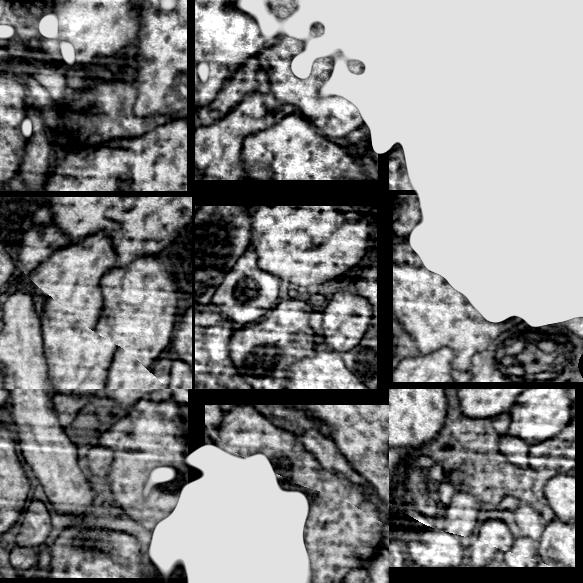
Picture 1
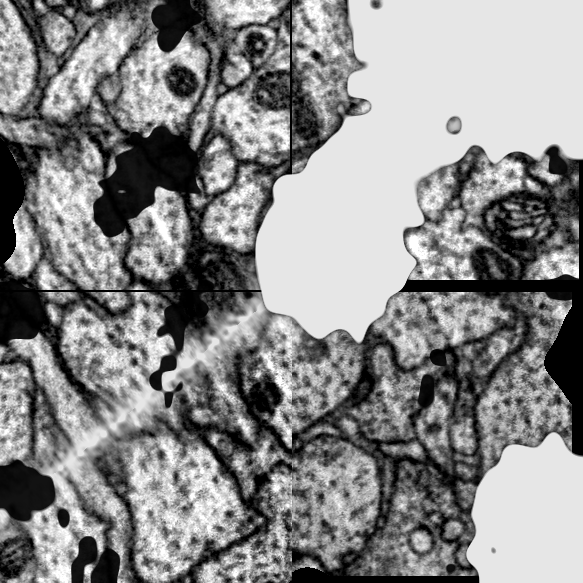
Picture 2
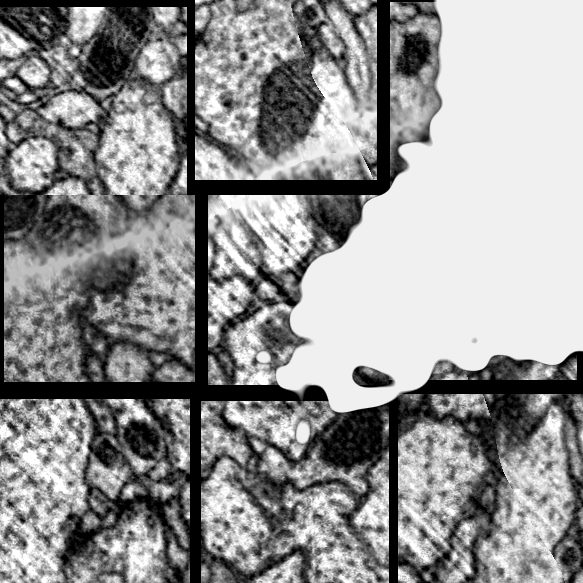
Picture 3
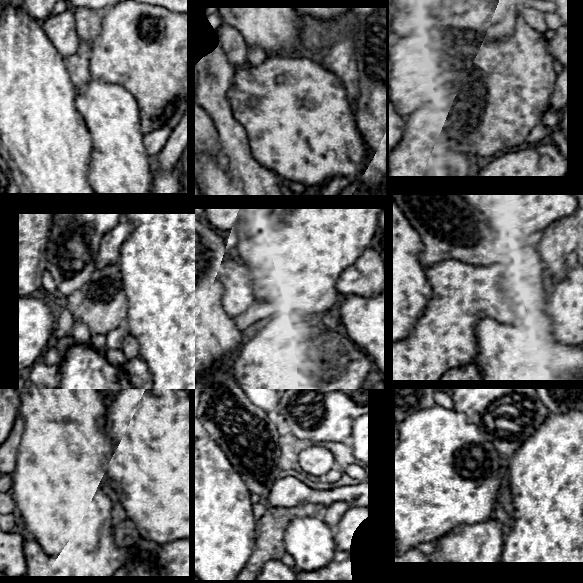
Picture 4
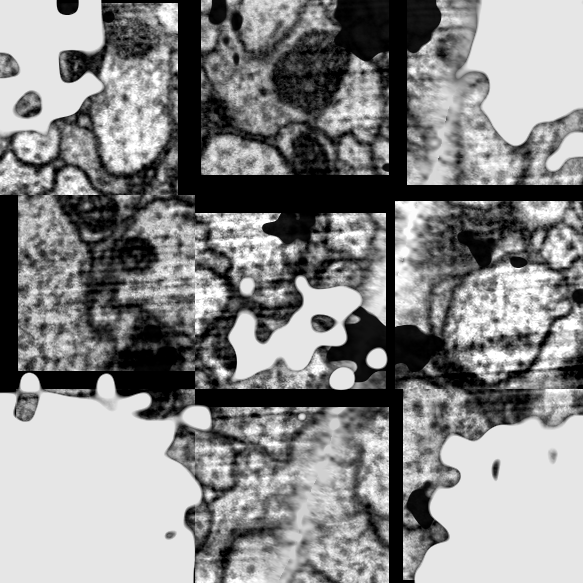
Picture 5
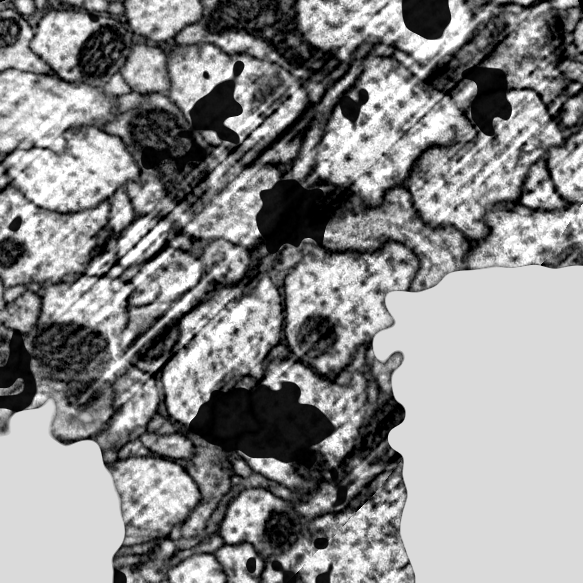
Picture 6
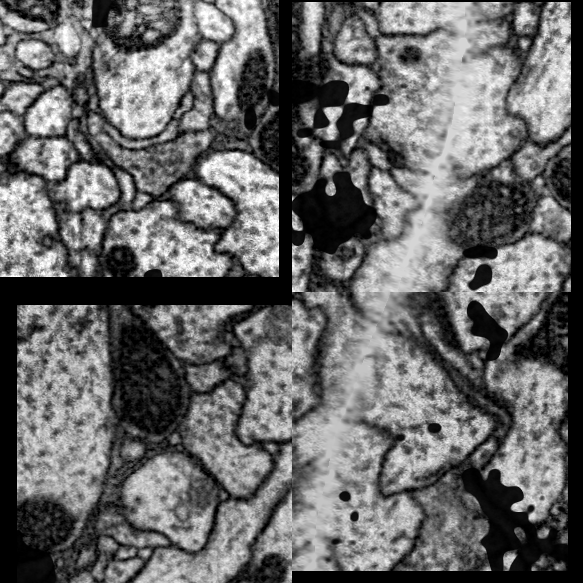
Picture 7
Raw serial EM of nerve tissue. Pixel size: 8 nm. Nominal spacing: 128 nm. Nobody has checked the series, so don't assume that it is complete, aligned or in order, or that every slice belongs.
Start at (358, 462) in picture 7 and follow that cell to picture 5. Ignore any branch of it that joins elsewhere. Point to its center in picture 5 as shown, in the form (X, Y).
(375, 582)

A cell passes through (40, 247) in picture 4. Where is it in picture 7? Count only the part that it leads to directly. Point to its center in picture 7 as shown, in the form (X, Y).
(208, 430)

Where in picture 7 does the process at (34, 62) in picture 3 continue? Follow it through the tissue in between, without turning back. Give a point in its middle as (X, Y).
(37, 55)

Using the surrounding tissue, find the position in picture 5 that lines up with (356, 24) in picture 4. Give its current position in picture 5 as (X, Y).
(428, 231)

